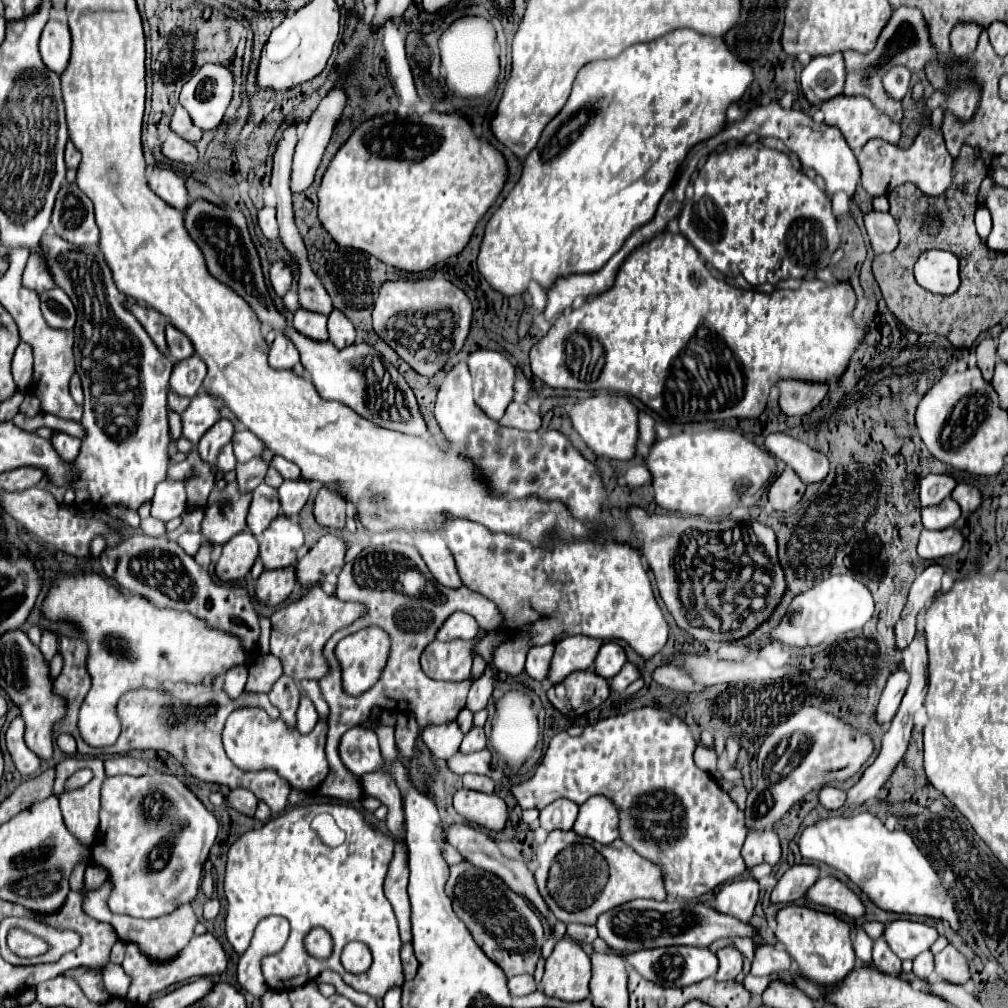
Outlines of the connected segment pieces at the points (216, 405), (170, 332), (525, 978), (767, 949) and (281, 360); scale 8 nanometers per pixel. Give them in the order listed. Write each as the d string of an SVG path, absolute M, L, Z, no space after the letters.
M199 391L199 395L191 399L191 405L181 415L183 437L197 445L199 439L221 419L221 407L223 401L219 397L213 397L207 391Z
M167 325L167 347L169 347L169 357L175 361L183 361L195 355L195 349L189 337L183 335L179 329L175 329L173 325Z
M517 975L517 977L507 979L507 987L511 995L527 995L535 989L535 981L531 975Z
M757 943L755 949L755 961L753 961L753 975L771 975L775 973L781 983L793 983L791 975L791 961L789 953L781 947L771 947L771 945L761 945Z
M277 333L269 351L269 363L275 369L291 369L295 363L299 363L299 351L287 335Z

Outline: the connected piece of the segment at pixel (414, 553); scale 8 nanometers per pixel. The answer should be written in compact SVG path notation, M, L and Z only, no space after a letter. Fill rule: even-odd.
M391 543L383 551L369 551L369 549L361 551L355 557L355 563L347 563L343 567L343 571L339 573L339 583L337 583L335 595L341 601L353 601L353 603L365 605L367 613L363 617L359 617L355 623L351 623L349 627L343 627L341 631L337 631L325 645L325 657L331 665L331 673L325 679L321 679L319 685L321 685L323 697L327 699L327 703L331 707L329 733L327 733L327 761L329 761L331 771L325 777L325 781L319 785L319 793L327 795L327 797L337 797L343 801L357 801L363 795L359 779L349 775L349 771L345 771L345 765L341 763L341 759L337 755L337 745L339 745L341 735L347 729L361 725L369 717L371 707L375 707L375 705L379 705L383 709L399 709L399 703L401 703L401 711L411 711L417 715L421 729L429 723L447 723L447 721L457 719L457 715L465 707L465 703L443 703L439 683L435 683L421 671L419 657L421 657L423 649L431 641L435 641L435 633L439 631L439 617L449 617L455 611L463 611L463 613L473 615L477 619L479 627L487 629L487 631L501 629L505 617L501 615L501 609L493 601L489 601L487 597L481 597L479 593L471 591L469 587L463 587L457 591L451 591L449 587L441 587L433 579L433 575L429 575L429 569L425 567L425 561L421 559L417 547L415 545L403 547L401 543ZM407 569L417 569L427 579L427 585L419 597L407 597L401 591L399 573L407 571ZM411 599L413 599L413 605L411 605ZM367 625L379 625L381 629L389 631L393 645L391 645L389 663L385 667L381 679L367 693L353 697L343 691L341 665L339 665L339 659L335 657L335 647L343 637L347 637L349 633L359 631ZM413 629L421 629L421 631L413 631Z

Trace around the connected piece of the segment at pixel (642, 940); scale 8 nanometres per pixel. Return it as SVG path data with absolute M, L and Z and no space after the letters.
M635 899L625 905L619 905L607 913L603 913L597 923L599 937L613 949L619 951L641 951L653 947L669 947L669 945L693 945L693 947L709 947L717 939L735 939L735 937L757 937L757 929L751 923L745 923L737 917L715 911L709 905L697 901L651 901L651 899Z

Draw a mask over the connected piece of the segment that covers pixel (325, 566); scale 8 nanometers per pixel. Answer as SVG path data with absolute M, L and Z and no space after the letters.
M327 533L319 539L319 543L303 557L297 561L295 571L297 571L297 583L301 587L311 587L313 583L321 581L327 573L333 571L333 567L343 565L345 559L345 545L343 541Z

